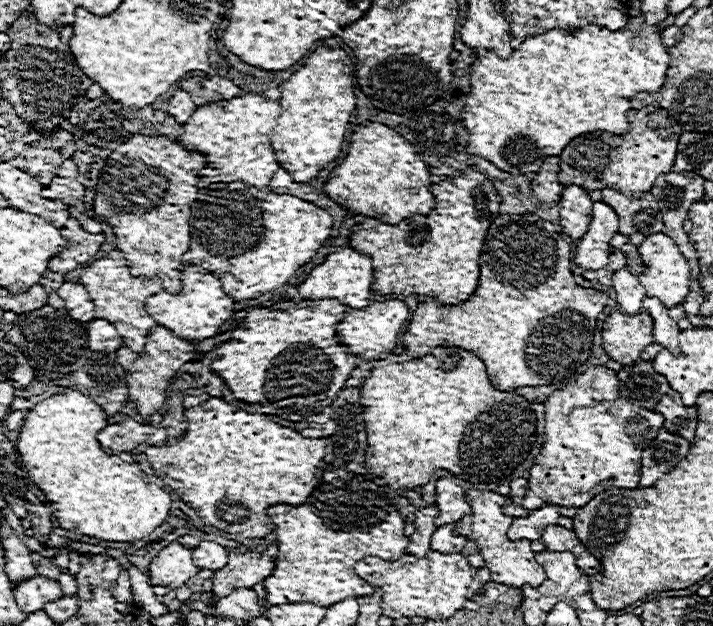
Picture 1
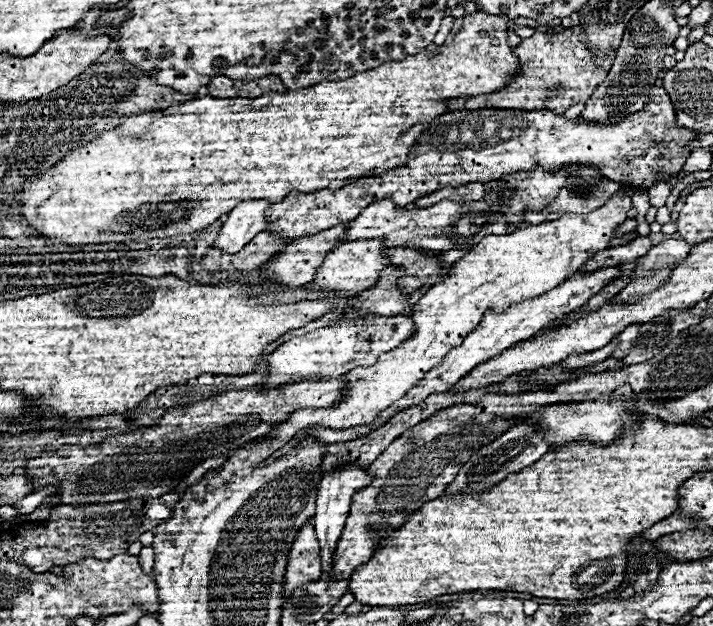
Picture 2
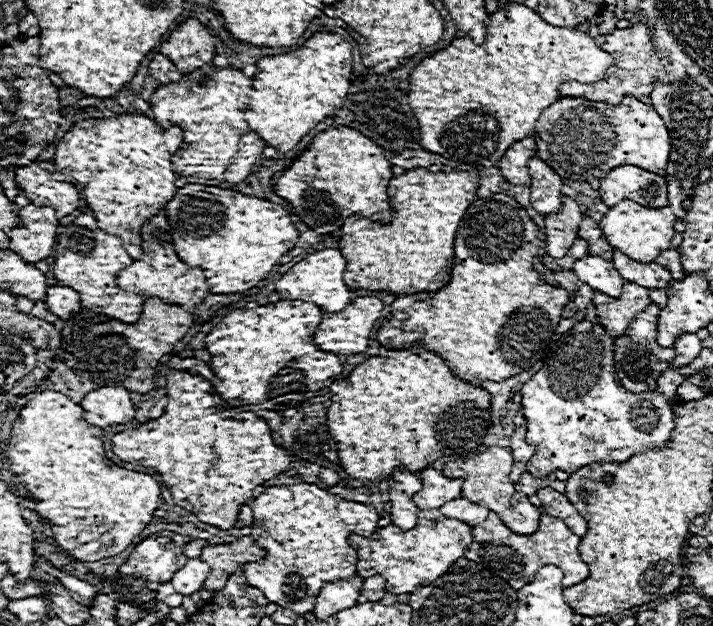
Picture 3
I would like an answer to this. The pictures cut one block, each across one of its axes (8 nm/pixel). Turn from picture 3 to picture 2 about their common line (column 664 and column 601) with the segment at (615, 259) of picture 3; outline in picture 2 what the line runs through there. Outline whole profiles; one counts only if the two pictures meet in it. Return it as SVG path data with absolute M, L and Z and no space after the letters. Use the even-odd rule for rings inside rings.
M600 268L600 270L590 272L590 274L578 274L570 280L566 280L564 284L560 284L558 288L554 288L554 290L550 290L550 292L534 298L534 300L524 300L524 302L512 304L502 314L486 316L486 320L474 332L470 332L470 336L466 336L466 340L458 348L454 348L454 352L450 352L450 356L446 358L446 362L442 362L442 366L430 370L418 382L418 386L414 386L410 392L406 392L406 396L402 396L402 400L398 400L392 408L402 412L406 408L412 408L412 406L420 404L422 400L426 400L426 396L430 396L434 392L446 392L452 384L456 384L460 378L464 378L478 364L500 356L504 350L512 348L514 344L518 344L522 340L528 340L528 338L536 336L540 332L540 328L544 328L548 322L578 310L582 304L586 304L586 300L590 300L594 294L598 294L606 286L608 280L612 280L618 274L620 274L618 268Z

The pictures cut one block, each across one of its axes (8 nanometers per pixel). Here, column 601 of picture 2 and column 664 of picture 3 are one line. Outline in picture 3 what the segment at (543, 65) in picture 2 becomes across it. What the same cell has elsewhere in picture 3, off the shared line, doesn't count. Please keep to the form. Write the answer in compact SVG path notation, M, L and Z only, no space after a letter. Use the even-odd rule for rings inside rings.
M636 22L634 26L624 29L616 29L612 34L606 36L606 44L602 46L606 52L610 52L612 56L616 56L614 66L606 72L606 76L596 82L596 84L562 84L562 96L582 96L586 100L592 102L606 102L606 104L620 104L624 96L650 96L652 92L652 84L654 82L664 82L668 84L668 72L662 66L660 56L656 54L650 38L648 38L648 26L644 22Z

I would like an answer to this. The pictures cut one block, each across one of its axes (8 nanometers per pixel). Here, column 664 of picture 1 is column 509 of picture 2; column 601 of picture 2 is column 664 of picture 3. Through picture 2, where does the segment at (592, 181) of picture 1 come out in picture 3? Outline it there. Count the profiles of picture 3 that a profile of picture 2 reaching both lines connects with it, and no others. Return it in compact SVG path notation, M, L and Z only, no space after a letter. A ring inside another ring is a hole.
M634 96L616 106L584 98L560 98L540 116L534 140L538 158L550 164L560 178L584 182L602 180L616 164L632 164L664 176L670 156L670 134L664 120L650 104Z

